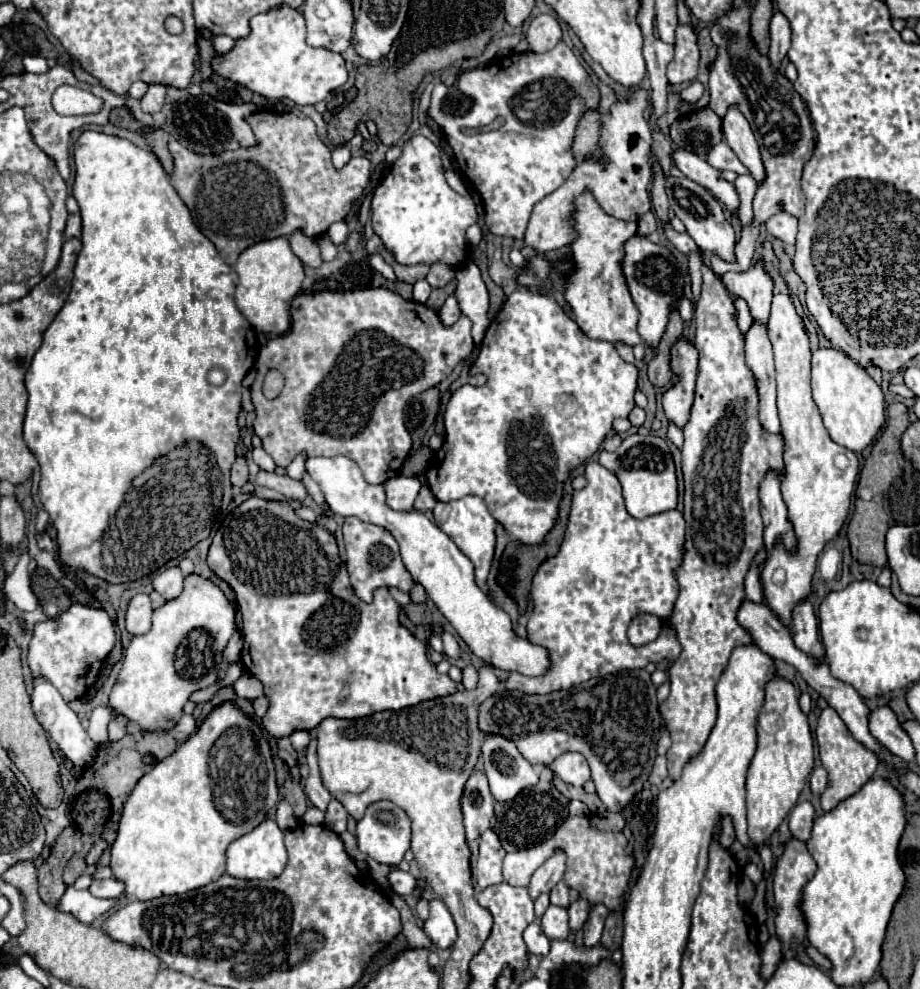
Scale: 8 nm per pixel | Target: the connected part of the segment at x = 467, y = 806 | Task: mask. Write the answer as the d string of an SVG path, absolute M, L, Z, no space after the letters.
M475 770L467 780L461 798L461 808L463 808L463 824L467 830L467 840L479 838L489 828L493 818L493 796L489 792L487 776L483 772Z

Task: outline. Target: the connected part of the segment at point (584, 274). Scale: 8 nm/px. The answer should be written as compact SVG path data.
M585 190L575 198L575 206L571 212L573 230L577 232L577 240L569 244L567 262L573 264L573 272L561 278L561 292L565 300L571 304L575 322L579 328L595 340L605 342L625 342L635 346L641 342L637 334L637 308L631 300L625 276L623 276L623 258L625 258L625 242L637 234L637 222L625 222L611 214L607 214L593 194Z

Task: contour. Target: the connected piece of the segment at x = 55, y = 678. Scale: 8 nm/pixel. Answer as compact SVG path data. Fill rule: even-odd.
M73 604L57 618L47 618L35 624L29 642L27 664L35 678L45 678L51 682L69 704L81 700L87 690L99 680L101 666L115 646L115 628L109 614L103 608L89 608L83 604Z

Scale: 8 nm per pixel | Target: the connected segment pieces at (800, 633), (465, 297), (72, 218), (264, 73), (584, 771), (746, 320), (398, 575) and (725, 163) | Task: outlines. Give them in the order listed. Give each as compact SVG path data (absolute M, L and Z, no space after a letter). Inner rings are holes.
M805 600L801 602L795 612L793 612L793 624L791 624L791 634L793 634L793 642L795 646L805 652L807 656L815 658L817 662L823 662L825 658L825 648L819 640L819 632L817 632L817 618L813 614L811 602Z
M473 262L463 264L455 272L455 276L457 276L455 298L459 302L461 312L473 320L473 340L479 346L483 340L483 334L487 330L489 294L487 294L485 284L479 276L479 268Z
M73 196L67 198L67 210L69 210L69 218L67 218L67 228L65 228L65 236L67 238L79 238L81 236L81 216L79 216L79 206L75 202Z
M289 6L251 18L249 38L237 40L229 54L215 58L213 70L225 74L225 78L233 78L233 82L241 82L265 98L289 98L297 104L317 104L325 100L331 90L337 90L347 82L345 60L341 54L307 46L305 18L299 10L289 10Z
M563 754L563 758L557 758L557 762L553 762L549 768L571 786L583 786L587 780L591 780L589 764L585 758L581 758L581 754Z
M737 298L735 306L737 306L737 326L739 326L741 334L745 336L753 324L753 320L749 318L749 308L745 306L745 302L741 302L741 298Z
M345 518L343 522L343 538L345 538L345 564L351 576L351 584L355 594L363 600L363 602L371 602L373 600L373 590L381 588L381 586L395 586L401 592L409 592L413 578L407 572L407 568L401 562L401 554L399 554L399 546L395 542L395 538L381 526L373 526L367 522L361 522L359 518Z
M719 142L717 146L713 146L709 150L707 164L711 164L717 170L731 170L731 172L737 172L737 174L747 174L745 166L741 166L741 162L733 154L733 150L729 150L727 142Z

